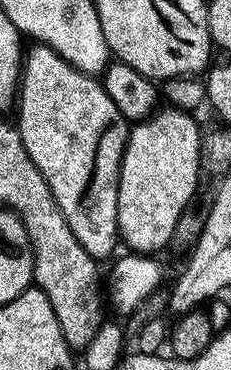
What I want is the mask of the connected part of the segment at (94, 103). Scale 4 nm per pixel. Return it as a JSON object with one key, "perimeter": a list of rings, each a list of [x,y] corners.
{"perimeter":[[[38,43],[33,48],[24,57],[16,127],[32,163],[40,167],[40,175],[52,187],[72,235],[80,239],[80,247],[90,257],[102,263],[120,246],[120,175],[132,125],[120,115],[120,107],[112,103],[101,80],[81,73],[46,45]]]}

